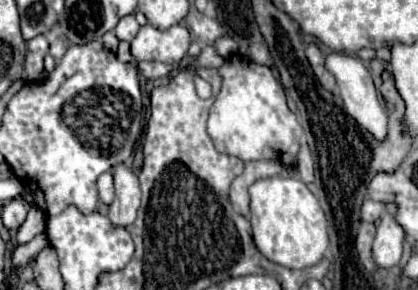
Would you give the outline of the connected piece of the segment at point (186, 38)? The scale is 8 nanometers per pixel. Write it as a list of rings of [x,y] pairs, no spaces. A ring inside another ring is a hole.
[[[146,24],[130,42],[130,54],[136,60],[156,60],[162,64],[178,64],[190,46],[190,32],[176,24],[168,30],[156,30]]]

